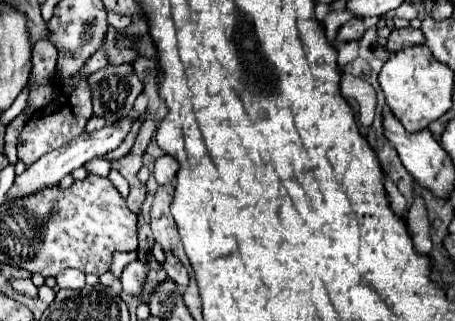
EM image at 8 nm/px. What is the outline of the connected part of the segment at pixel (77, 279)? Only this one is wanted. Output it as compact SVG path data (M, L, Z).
M68 268L56 276L56 282L60 288L70 288L70 290L82 290L84 288L84 272L76 272L76 268Z

